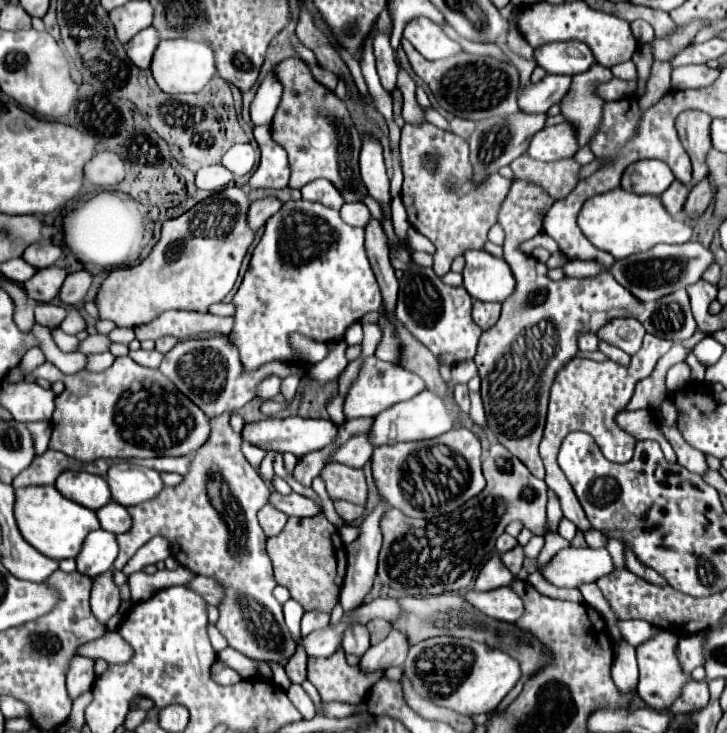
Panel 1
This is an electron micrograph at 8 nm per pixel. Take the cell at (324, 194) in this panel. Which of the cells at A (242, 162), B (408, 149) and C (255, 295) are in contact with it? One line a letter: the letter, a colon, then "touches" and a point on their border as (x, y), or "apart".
A: apart
B: apart
C: touches (320, 203)

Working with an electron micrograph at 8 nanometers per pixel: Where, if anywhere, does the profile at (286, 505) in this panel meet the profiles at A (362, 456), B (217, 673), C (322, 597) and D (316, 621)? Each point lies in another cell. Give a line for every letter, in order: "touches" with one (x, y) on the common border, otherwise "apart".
A: apart
B: apart
C: touches (304, 516)
D: apart

